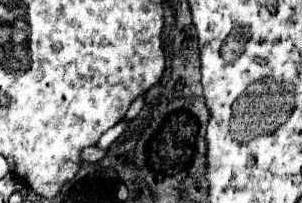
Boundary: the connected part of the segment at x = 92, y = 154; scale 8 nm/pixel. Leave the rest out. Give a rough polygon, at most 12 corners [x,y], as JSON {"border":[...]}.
{"border":[[95,146],[84,149],[80,156],[84,162],[94,163],[106,156],[107,149]]}

